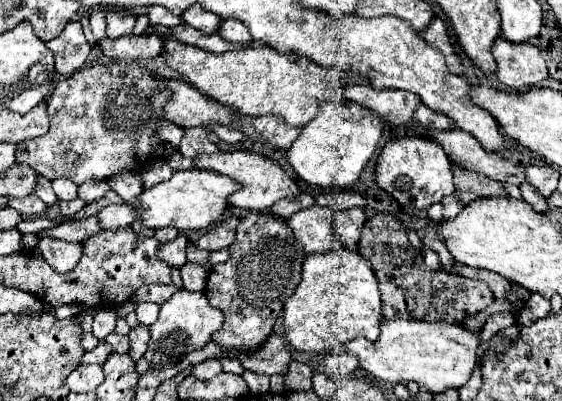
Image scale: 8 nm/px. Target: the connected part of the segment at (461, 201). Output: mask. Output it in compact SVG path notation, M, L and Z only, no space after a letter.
M453 163L453 175L455 175L455 187L457 187L455 195L457 197L455 197L455 205L443 205L443 219L453 219L465 205L469 205L475 199L507 197L503 183L497 183L481 173L469 171Z

